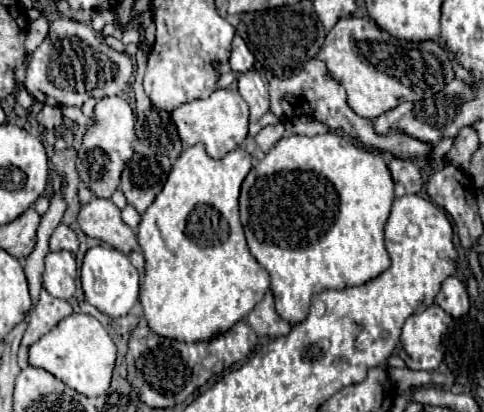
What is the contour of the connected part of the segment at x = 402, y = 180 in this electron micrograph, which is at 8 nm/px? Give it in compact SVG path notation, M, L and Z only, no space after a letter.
M391 158L389 160L389 172L391 172L393 182L395 182L395 196L397 198L405 196L405 194L417 194L423 186L419 166L409 162L409 160Z

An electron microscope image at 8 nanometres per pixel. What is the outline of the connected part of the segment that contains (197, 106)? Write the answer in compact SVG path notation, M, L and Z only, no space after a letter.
M217 90L205 100L181 104L179 108L175 108L175 112L171 112L171 120L175 122L183 146L195 146L201 142L205 144L207 154L215 160L223 158L227 152L241 146L241 142L247 138L247 116L247 102L239 96L237 90Z

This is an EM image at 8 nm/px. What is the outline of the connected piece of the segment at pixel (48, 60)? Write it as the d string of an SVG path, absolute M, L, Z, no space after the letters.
M59 18L51 22L49 36L29 56L25 88L41 104L83 106L83 102L91 98L91 90L95 90L95 98L123 94L131 78L133 78L133 62L125 52L115 52L113 48L109 48L89 24Z

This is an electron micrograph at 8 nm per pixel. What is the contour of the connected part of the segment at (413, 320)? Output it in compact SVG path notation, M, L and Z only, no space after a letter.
M431 304L419 314L411 314L403 326L401 334L401 358L411 370L437 370L443 360L441 338L451 324L451 316Z

